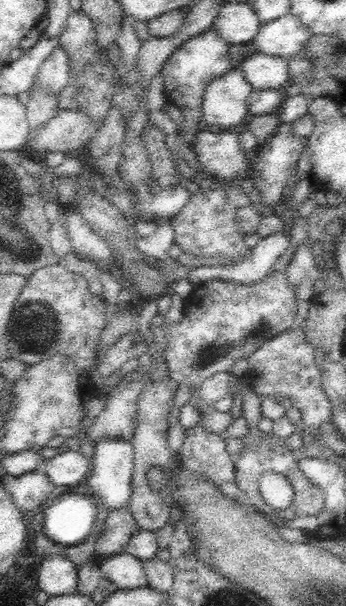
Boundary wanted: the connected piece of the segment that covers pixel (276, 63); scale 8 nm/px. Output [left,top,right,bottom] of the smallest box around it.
[240,51,289,90]

